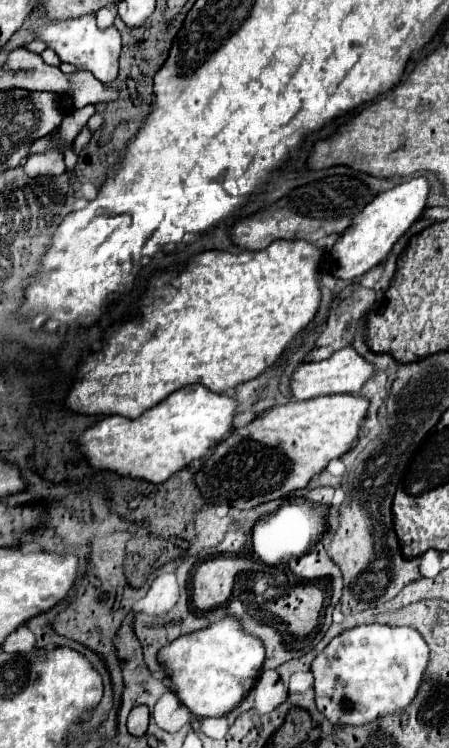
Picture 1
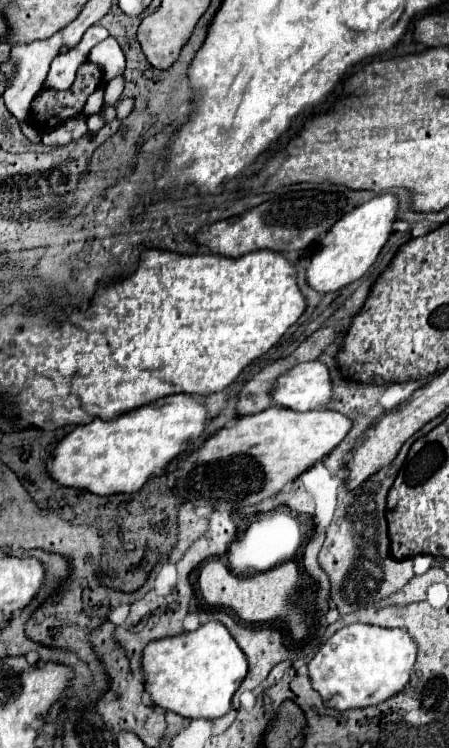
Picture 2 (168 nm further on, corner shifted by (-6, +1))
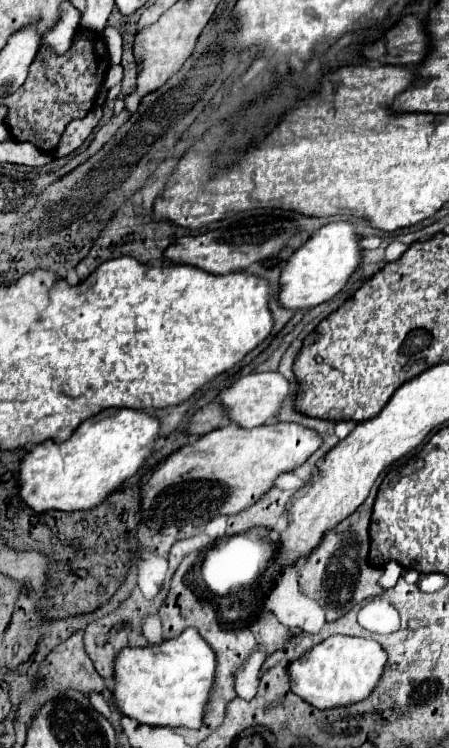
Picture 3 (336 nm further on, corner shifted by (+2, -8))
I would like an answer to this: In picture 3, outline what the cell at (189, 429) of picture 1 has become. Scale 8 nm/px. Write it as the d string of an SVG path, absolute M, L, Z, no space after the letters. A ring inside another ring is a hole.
M106 409L86 419L68 441L44 441L20 465L20 495L36 511L98 507L154 455L162 421L136 409Z

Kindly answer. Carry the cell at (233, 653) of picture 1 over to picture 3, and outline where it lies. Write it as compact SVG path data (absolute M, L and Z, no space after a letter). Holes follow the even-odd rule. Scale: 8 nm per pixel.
M188 627L176 639L158 645L124 649L116 657L114 701L120 711L146 725L198 729L210 703L218 659L202 635Z

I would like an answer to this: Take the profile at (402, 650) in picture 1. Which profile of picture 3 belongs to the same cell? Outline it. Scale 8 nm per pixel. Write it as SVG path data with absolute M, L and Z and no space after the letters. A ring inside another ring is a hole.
M334 635L312 647L304 657L290 663L290 689L318 709L346 707L372 695L372 691L380 683L386 661L388 653L380 647L380 643L362 637Z

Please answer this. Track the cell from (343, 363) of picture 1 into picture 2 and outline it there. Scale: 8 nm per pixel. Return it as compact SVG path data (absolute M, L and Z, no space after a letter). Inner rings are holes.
M318 360L296 364L276 378L270 394L274 404L282 408L298 412L324 408L332 398L328 368Z

